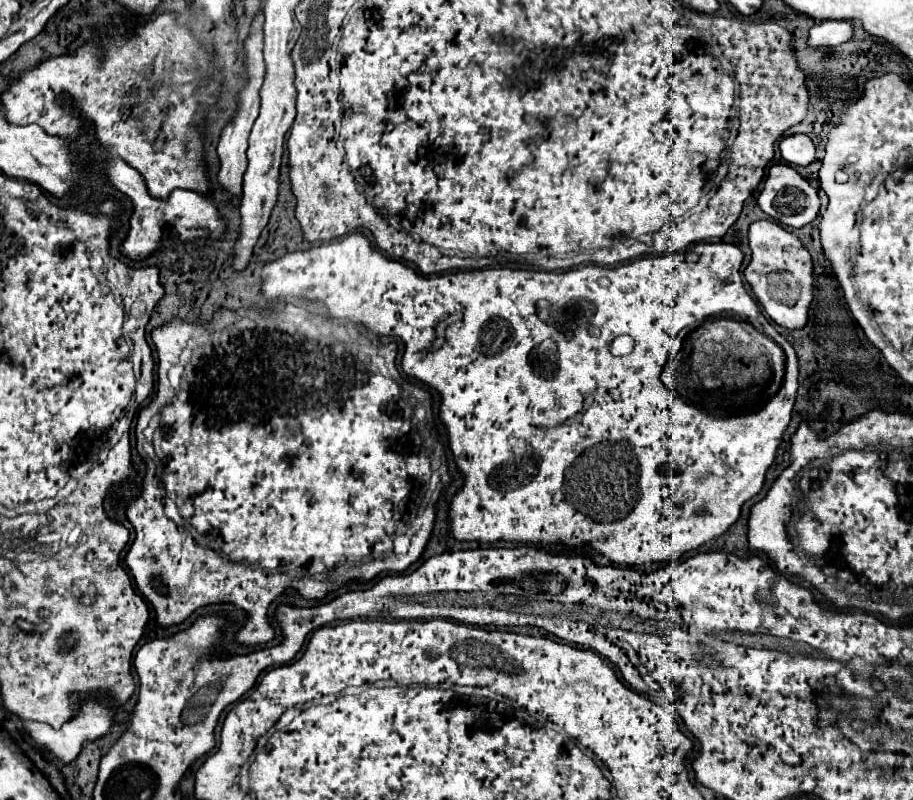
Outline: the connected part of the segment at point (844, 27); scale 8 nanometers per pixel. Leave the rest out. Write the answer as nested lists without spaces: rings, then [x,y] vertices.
[[[822,21],[810,29],[808,45],[812,47],[838,47],[852,39],[854,21]]]

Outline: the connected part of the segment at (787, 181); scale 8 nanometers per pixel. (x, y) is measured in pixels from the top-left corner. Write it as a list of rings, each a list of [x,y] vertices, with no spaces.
[[[782,163],[770,167],[766,181],[764,181],[764,189],[758,197],[758,205],[768,217],[772,217],[784,225],[790,225],[794,229],[800,229],[800,227],[808,225],[810,221],[814,221],[820,211],[818,191],[814,187],[810,187],[810,183],[796,169],[792,169],[790,165],[782,165]]]

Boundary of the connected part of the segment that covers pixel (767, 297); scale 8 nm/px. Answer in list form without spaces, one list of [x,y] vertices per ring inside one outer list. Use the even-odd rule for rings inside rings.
[[[768,219],[752,223],[748,239],[752,247],[752,261],[746,267],[744,277],[750,283],[752,293],[774,323],[788,331],[804,329],[808,323],[808,309],[814,299],[814,261],[808,249],[794,233]]]

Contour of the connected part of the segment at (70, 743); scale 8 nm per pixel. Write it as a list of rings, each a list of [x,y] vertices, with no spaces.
[[[88,705],[76,721],[64,723],[60,729],[54,729],[44,723],[26,721],[26,729],[32,735],[32,739],[48,751],[48,755],[70,763],[78,753],[82,751],[84,743],[94,741],[108,733],[112,723],[112,709],[104,705]]]

